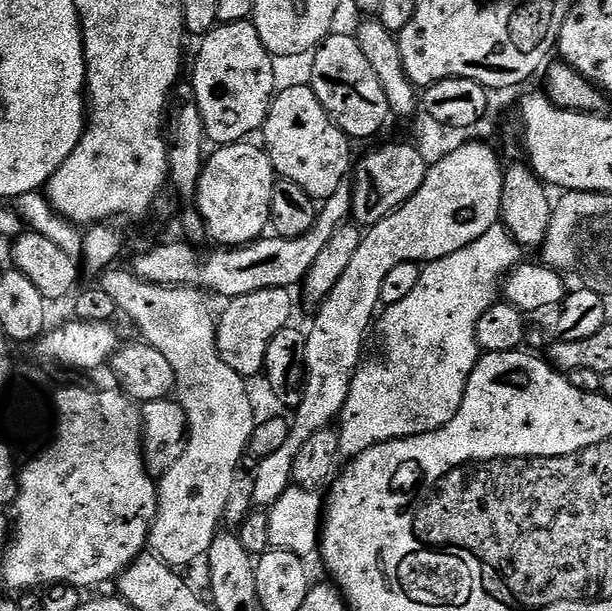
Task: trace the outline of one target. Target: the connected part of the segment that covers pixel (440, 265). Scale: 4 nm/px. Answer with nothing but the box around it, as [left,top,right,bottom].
[337,225,525,460]

